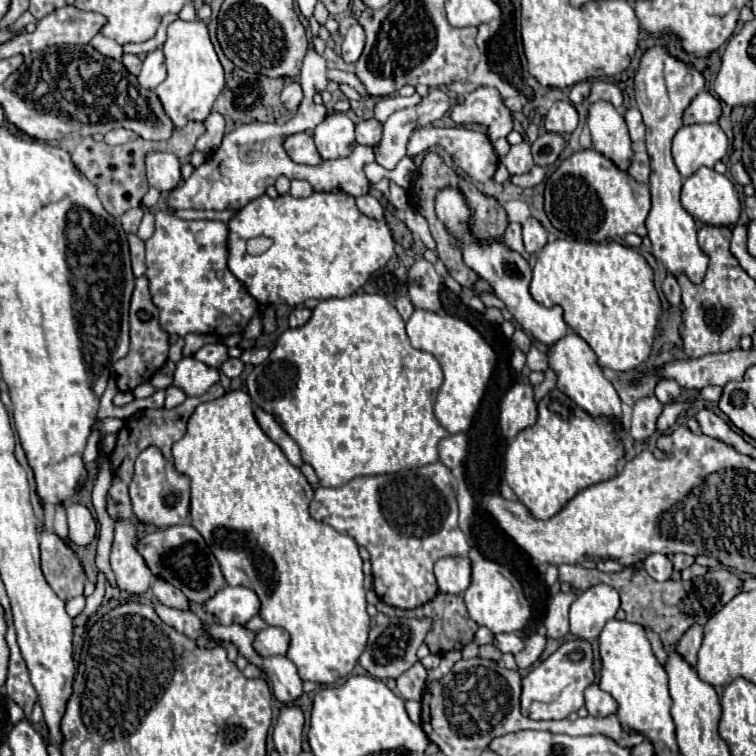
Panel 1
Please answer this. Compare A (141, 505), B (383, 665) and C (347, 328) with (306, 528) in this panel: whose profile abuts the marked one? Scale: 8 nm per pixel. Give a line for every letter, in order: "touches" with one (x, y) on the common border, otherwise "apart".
A: touches (190, 487)
B: touches (366, 644)
C: touches (250, 398)

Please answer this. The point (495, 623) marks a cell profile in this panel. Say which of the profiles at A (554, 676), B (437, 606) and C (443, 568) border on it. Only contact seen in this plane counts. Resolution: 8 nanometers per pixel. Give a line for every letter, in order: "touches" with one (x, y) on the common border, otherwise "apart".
A: apart
B: touches (468, 613)
C: touches (470, 576)

